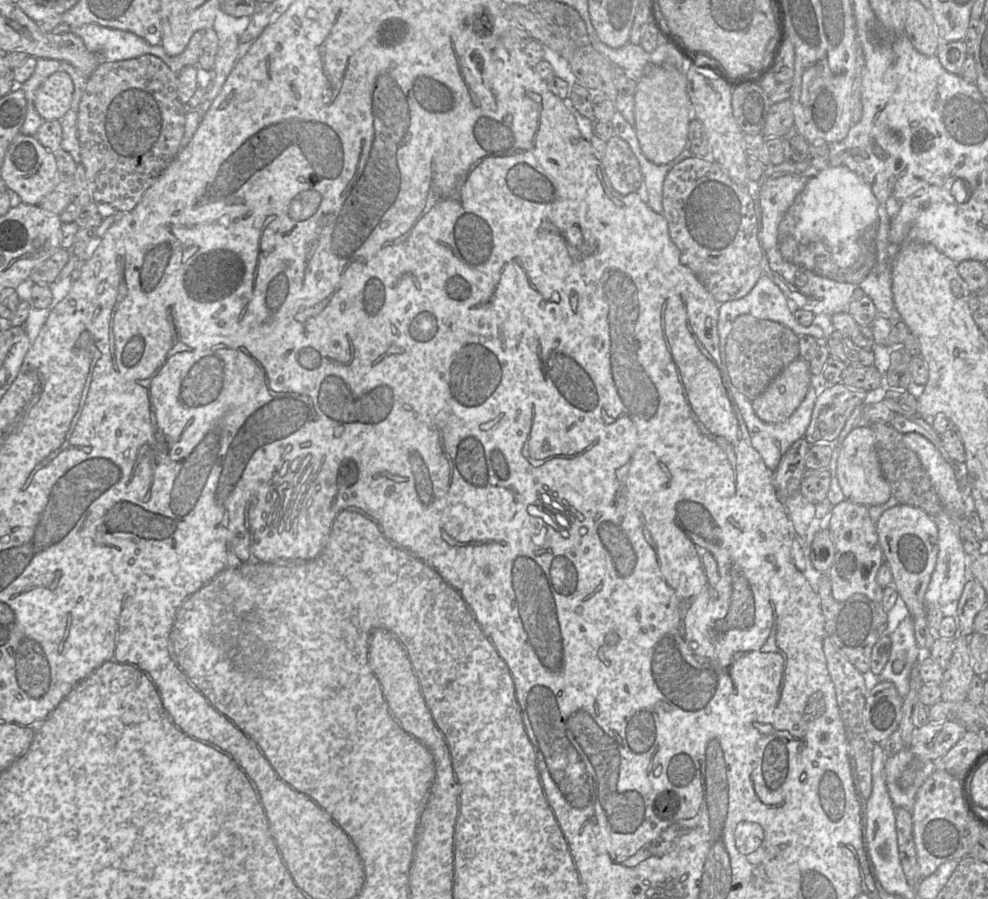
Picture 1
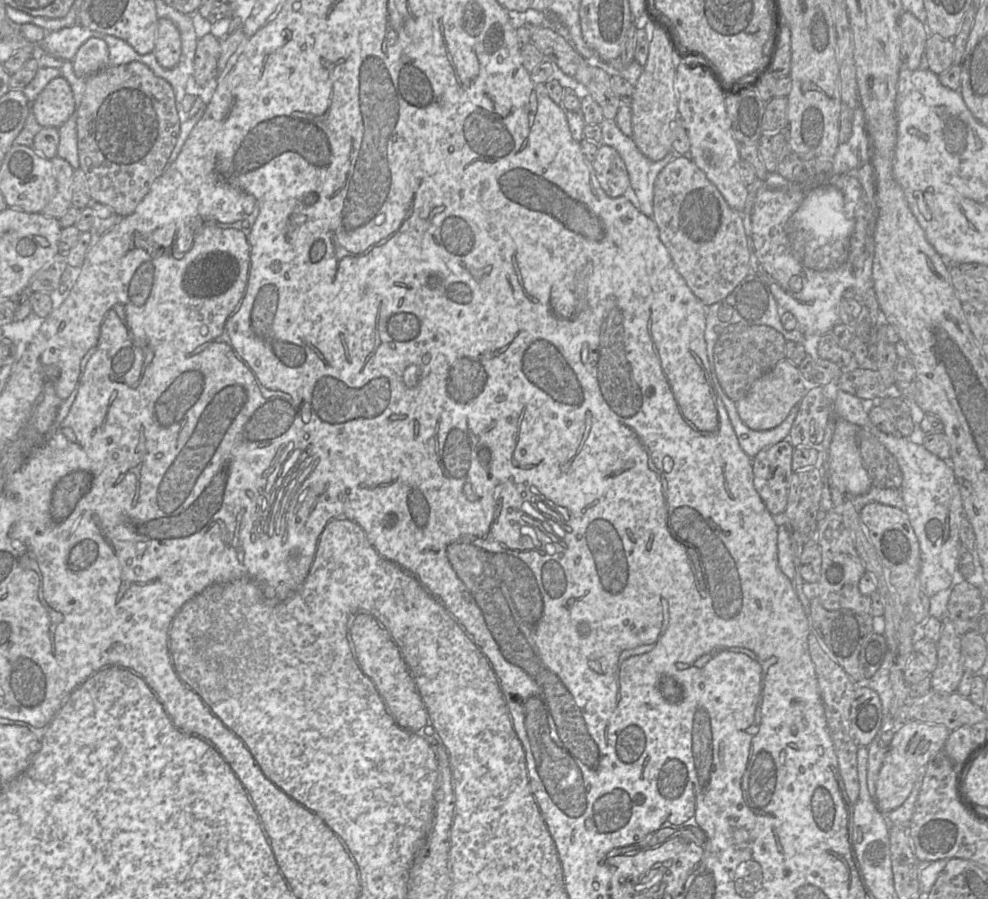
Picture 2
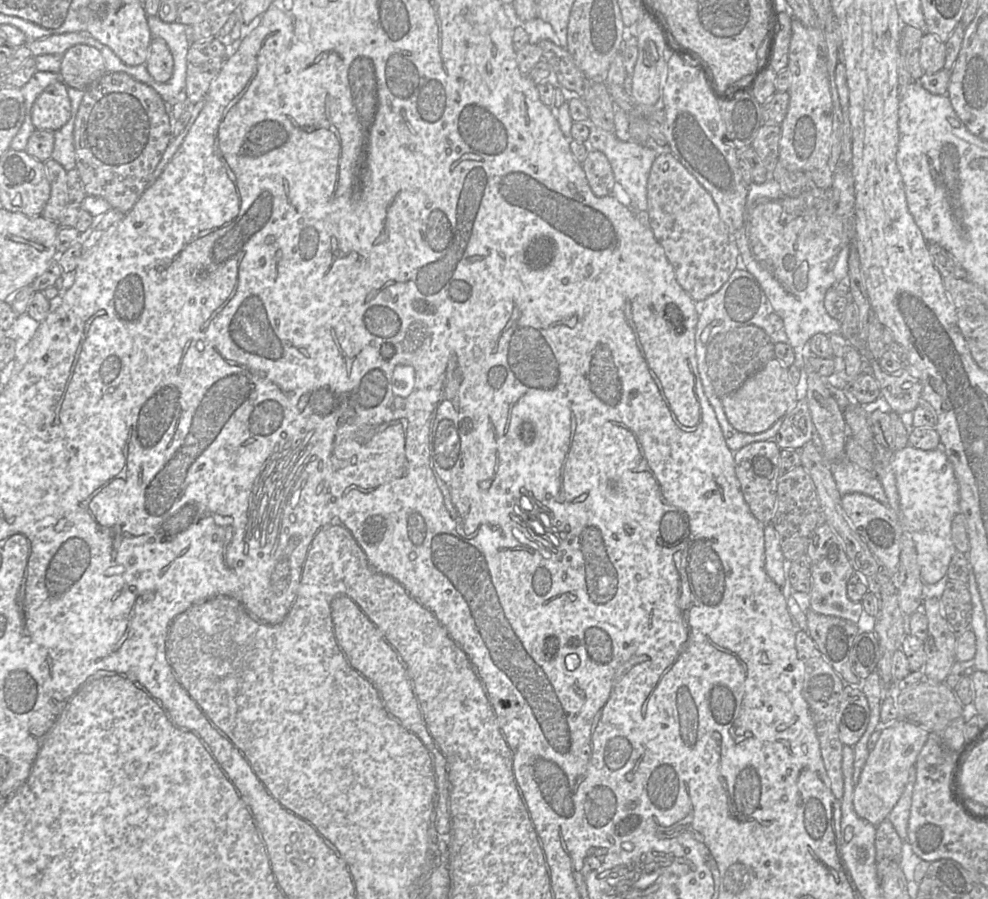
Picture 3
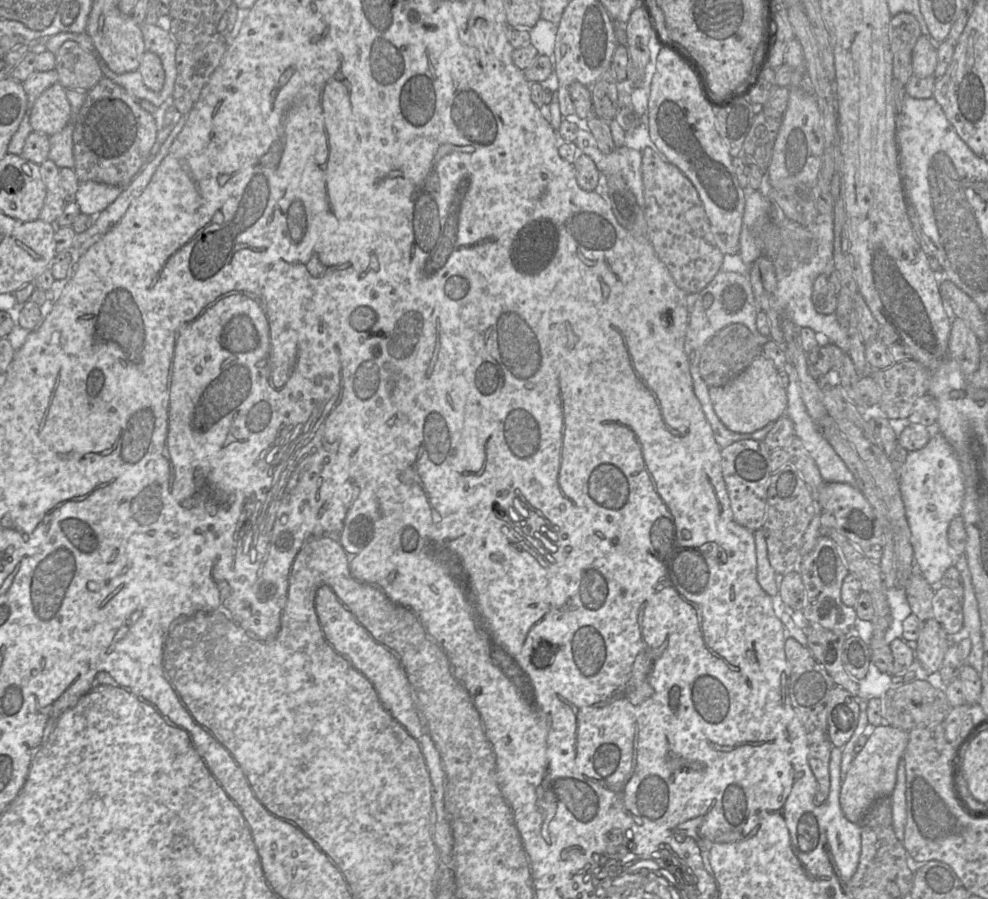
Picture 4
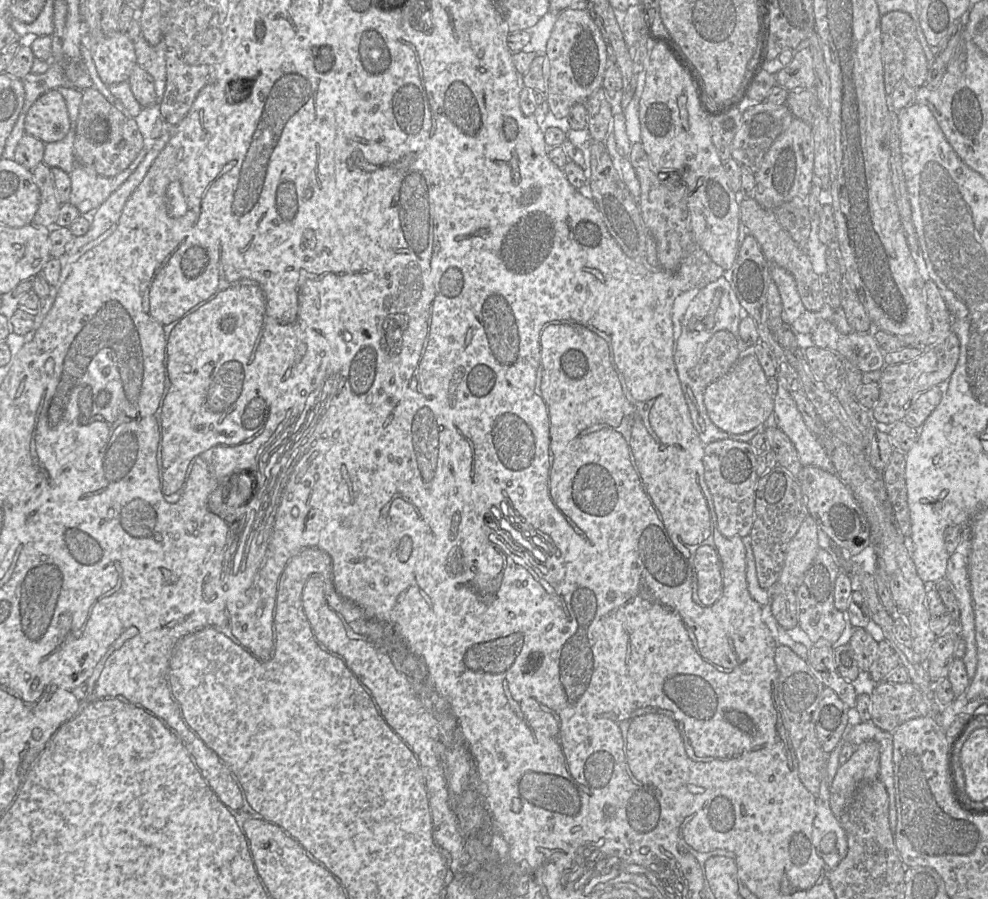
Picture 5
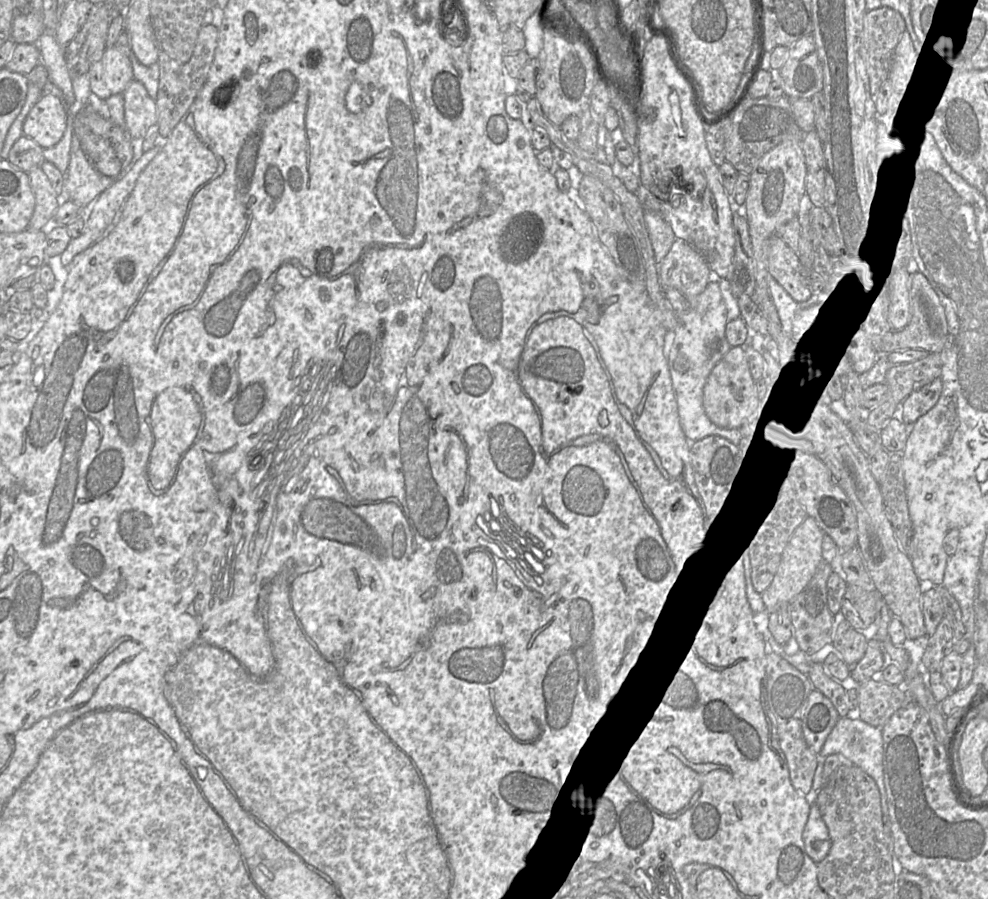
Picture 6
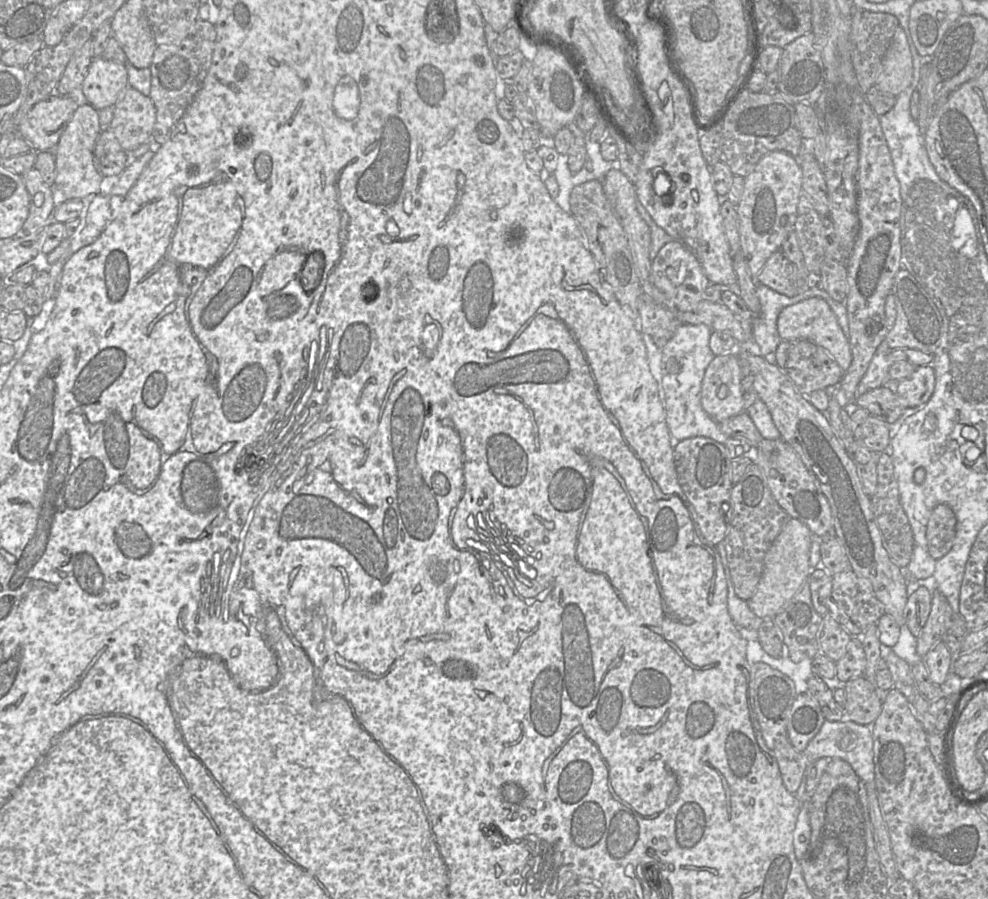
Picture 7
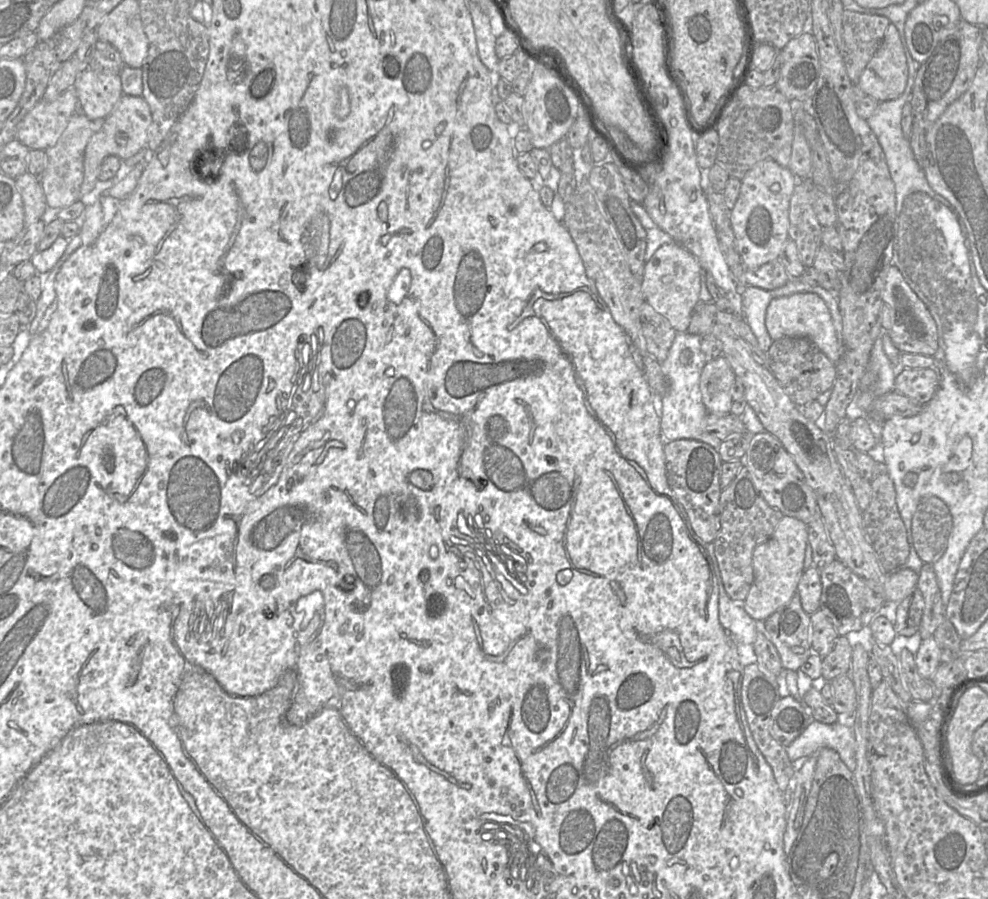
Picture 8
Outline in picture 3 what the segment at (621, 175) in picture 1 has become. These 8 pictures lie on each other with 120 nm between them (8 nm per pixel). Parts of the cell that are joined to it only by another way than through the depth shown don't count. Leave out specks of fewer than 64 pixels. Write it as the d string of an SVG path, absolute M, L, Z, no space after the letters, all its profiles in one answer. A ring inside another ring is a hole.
M589 150L581 166L591 192L599 197L611 196L616 180L607 157L600 151Z

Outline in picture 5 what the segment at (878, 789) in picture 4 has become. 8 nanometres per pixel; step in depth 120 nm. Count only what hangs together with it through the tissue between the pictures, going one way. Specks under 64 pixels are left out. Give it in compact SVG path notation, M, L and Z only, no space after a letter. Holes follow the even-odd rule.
M866 740L852 756L841 764L829 785L830 808L839 817L859 783L868 779L879 779L880 746L875 740Z

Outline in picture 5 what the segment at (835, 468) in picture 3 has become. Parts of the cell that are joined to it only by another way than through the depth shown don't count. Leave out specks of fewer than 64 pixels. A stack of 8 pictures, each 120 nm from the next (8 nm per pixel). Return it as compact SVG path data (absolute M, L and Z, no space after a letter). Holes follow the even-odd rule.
M778 383L778 390L774 395L773 415L777 427L795 445L803 466L813 466L836 474L834 464L822 441L807 427L794 399L781 383Z

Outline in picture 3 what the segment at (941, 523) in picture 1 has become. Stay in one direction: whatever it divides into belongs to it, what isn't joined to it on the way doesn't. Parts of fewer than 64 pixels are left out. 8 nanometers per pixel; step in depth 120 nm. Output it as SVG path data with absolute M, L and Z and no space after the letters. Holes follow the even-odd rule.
M908 444L904 449L892 452L891 466L900 499L902 529L907 529L912 536L924 586L936 584L946 576L949 563L957 551L951 537L951 526L953 518L960 513L959 485L952 464L941 447L922 450Z

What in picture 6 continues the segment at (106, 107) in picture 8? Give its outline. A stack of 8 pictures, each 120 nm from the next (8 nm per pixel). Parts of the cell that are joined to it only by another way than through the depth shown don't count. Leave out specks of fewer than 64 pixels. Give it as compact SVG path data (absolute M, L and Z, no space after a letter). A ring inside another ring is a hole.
M114 46L106 47L101 58L89 69L90 90L102 100L123 93L133 78L133 67L127 55Z

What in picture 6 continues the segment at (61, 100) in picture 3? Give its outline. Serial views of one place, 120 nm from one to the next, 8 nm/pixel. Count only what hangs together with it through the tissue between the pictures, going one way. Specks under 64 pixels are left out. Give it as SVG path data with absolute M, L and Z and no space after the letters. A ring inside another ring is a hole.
M43 94L27 114L22 131L43 149L56 145L67 127L67 103L52 95Z

